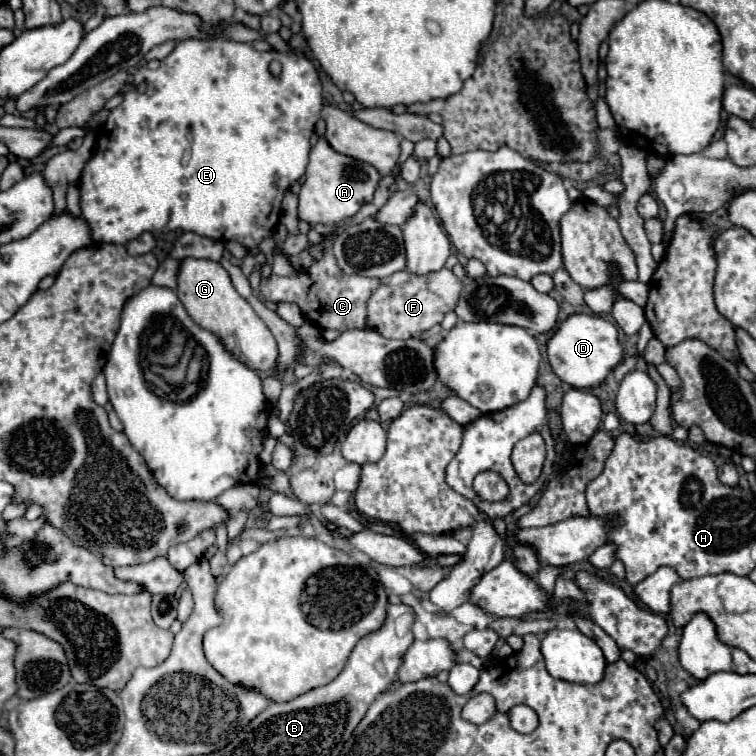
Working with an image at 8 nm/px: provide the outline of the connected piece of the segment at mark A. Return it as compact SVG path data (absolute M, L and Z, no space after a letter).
M320 138L310 152L306 182L298 194L298 216L308 224L340 224L344 218L352 218L364 204L372 202L380 178L380 172L372 164L338 154L324 138Z

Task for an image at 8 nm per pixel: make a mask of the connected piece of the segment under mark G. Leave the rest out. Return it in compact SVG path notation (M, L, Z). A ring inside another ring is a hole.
M184 258L178 268L178 290L176 290L180 302L184 304L186 312L192 316L192 320L214 332L222 338L224 346L248 368L252 370L270 370L276 364L278 348L272 332L266 328L266 324L254 314L252 306L236 292L234 284L230 282L230 276L220 266L220 262L214 260L196 260L196 258Z

